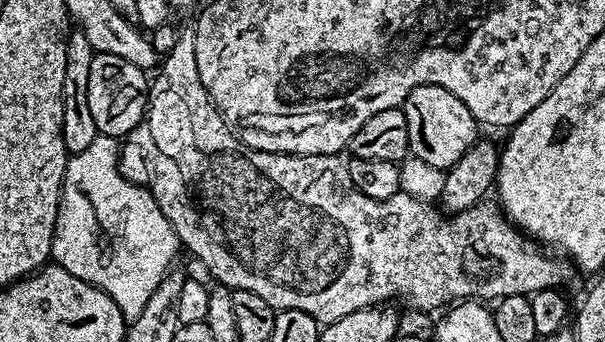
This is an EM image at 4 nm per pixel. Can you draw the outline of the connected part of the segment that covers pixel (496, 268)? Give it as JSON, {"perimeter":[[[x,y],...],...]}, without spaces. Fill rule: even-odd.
{"perimeter":[[[195,26],[180,27],[176,36],[176,44],[167,54],[163,56],[158,70],[150,83],[150,94],[148,96],[148,110],[144,122],[140,123],[126,137],[126,142],[121,146],[118,163],[121,168],[133,167],[136,172],[131,172],[130,178],[133,183],[147,184],[156,199],[158,209],[170,221],[177,239],[193,255],[200,259],[200,263],[213,275],[217,284],[224,284],[232,291],[249,291],[258,293],[262,301],[275,307],[277,312],[298,309],[302,313],[310,313],[316,322],[327,325],[346,317],[346,313],[354,313],[358,309],[366,309],[377,305],[387,304],[397,295],[405,299],[412,307],[421,307],[428,311],[431,307],[443,308],[445,305],[461,300],[499,301],[506,296],[531,295],[542,288],[559,288],[560,283],[568,283],[575,275],[577,268],[571,262],[563,258],[551,259],[549,252],[542,249],[537,240],[527,236],[495,202],[481,201],[474,204],[470,209],[457,211],[445,217],[441,208],[429,205],[423,199],[414,199],[403,193],[390,197],[386,201],[377,201],[374,197],[366,197],[350,181],[348,164],[340,155],[280,155],[277,151],[255,151],[250,145],[241,141],[239,134],[229,127],[224,116],[212,103],[212,98],[206,93],[202,81],[198,77],[198,57],[194,57],[194,41],[196,40]]]}

